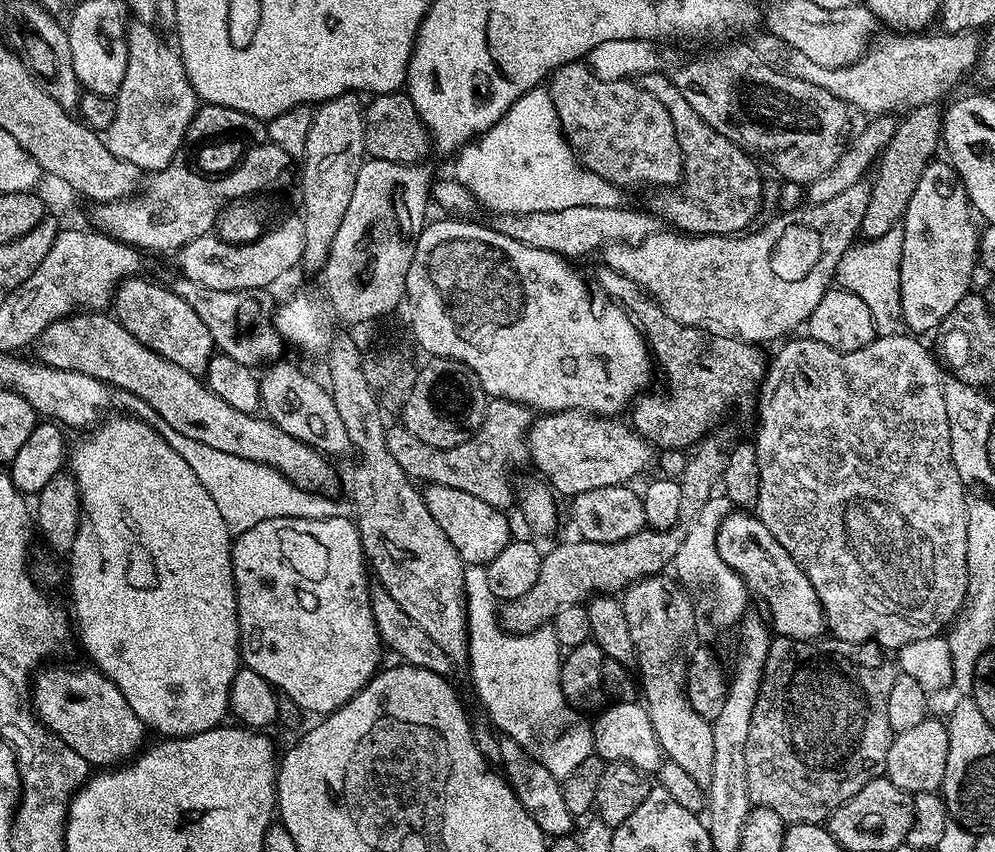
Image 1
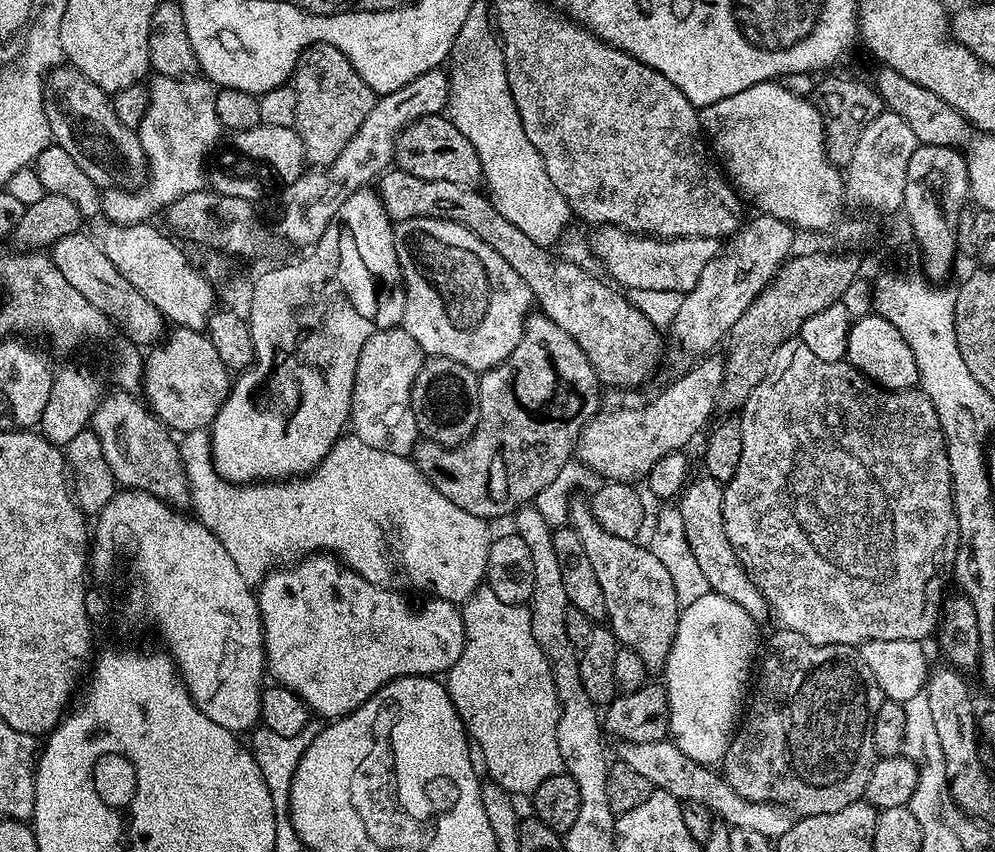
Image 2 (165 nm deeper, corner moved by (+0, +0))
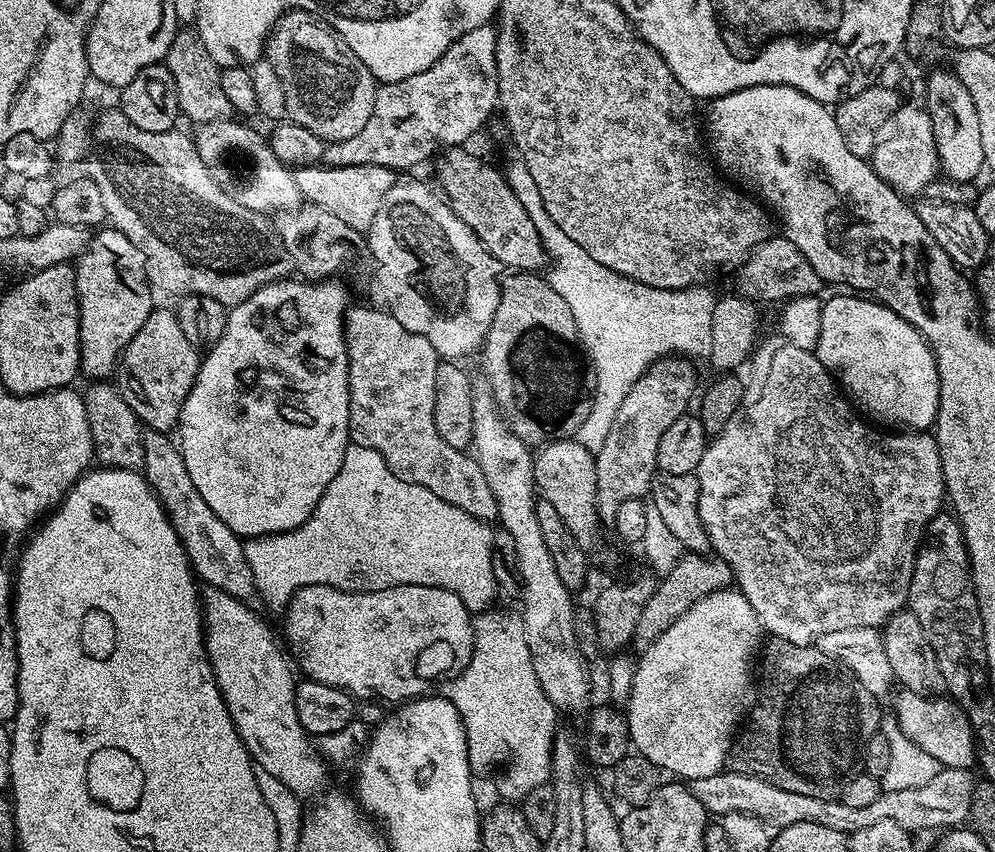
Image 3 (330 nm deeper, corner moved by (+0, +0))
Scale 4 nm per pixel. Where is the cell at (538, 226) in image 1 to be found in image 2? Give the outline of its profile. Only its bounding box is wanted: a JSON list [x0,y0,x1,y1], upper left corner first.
[586,224,722,294]

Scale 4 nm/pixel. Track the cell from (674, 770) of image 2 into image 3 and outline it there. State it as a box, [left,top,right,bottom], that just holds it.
[690,767,974,834]

